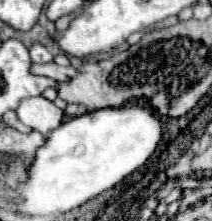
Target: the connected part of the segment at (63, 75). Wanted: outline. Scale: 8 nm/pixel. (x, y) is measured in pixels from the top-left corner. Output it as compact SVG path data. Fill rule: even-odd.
M51 62L51 64L33 64L31 66L31 72L41 74L41 76L49 76L49 78L57 80L59 84L77 76L77 70L73 66L67 66L65 68L65 66L57 66L55 62Z

